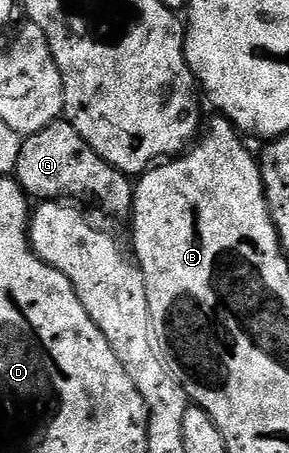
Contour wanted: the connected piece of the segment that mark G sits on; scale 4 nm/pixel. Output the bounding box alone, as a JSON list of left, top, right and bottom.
[16,119,134,214]

